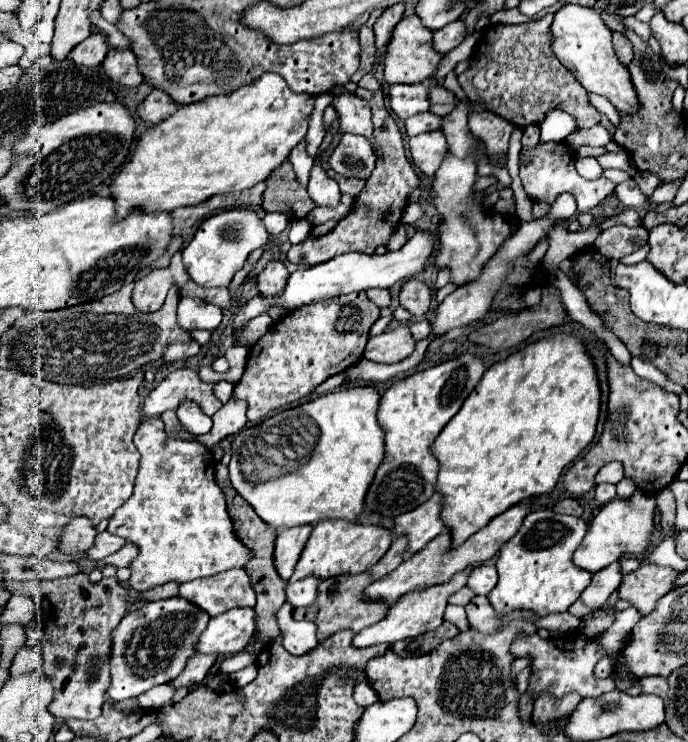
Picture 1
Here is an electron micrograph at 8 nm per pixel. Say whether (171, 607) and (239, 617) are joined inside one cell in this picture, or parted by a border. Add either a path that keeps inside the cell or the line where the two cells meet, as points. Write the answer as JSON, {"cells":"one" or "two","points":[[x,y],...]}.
{"cells":"two","points":[[194,654],[194,646],[196,645],[197,637],[200,637],[200,634],[204,632],[204,630],[206,629],[206,626],[210,621],[210,617]]}

